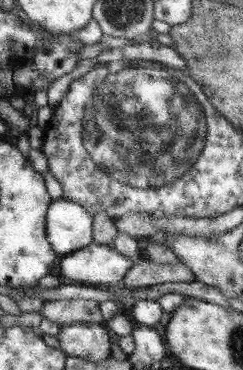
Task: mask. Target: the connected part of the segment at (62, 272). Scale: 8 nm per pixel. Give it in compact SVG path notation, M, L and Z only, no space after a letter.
M93 241L78 251L61 256L57 274L66 282L81 286L106 285L120 281L134 263L110 245Z

